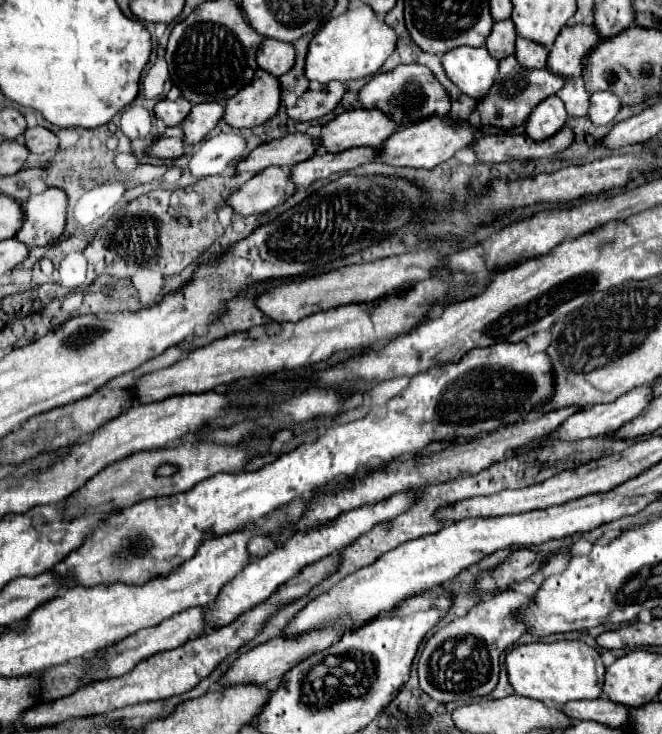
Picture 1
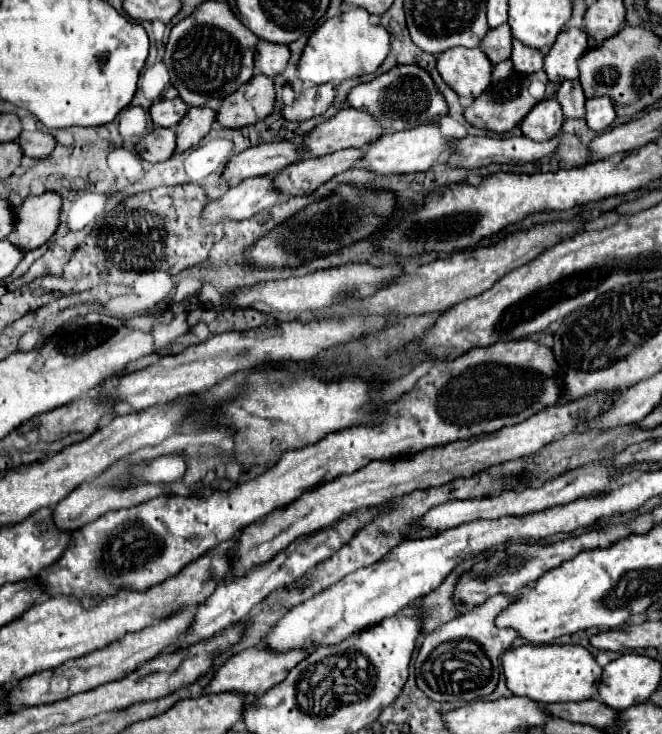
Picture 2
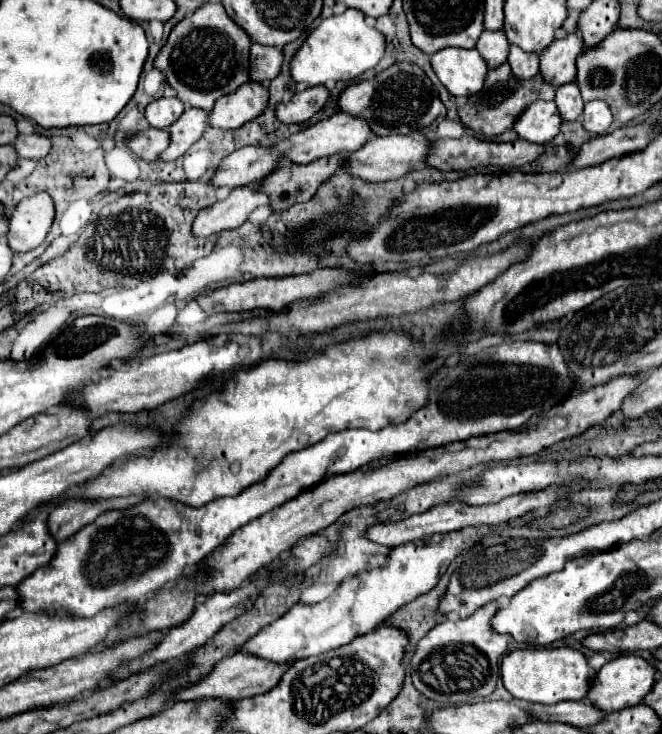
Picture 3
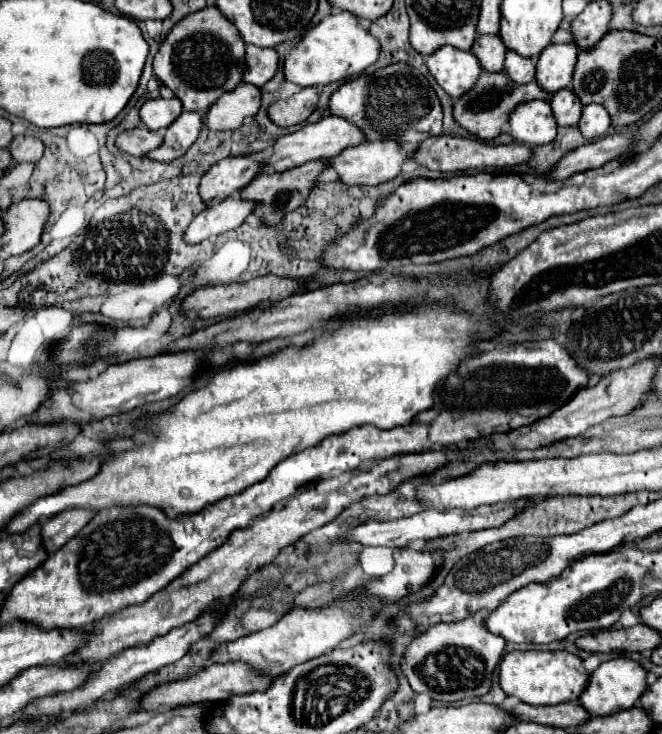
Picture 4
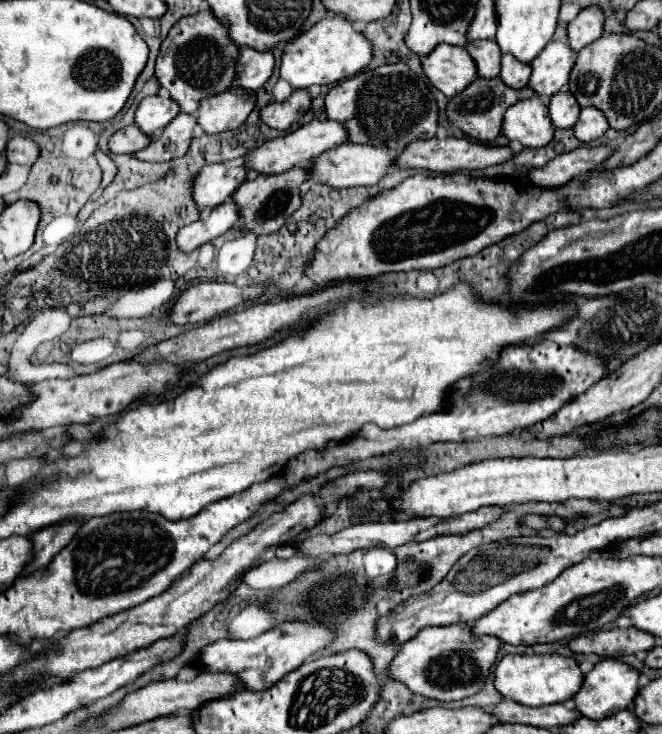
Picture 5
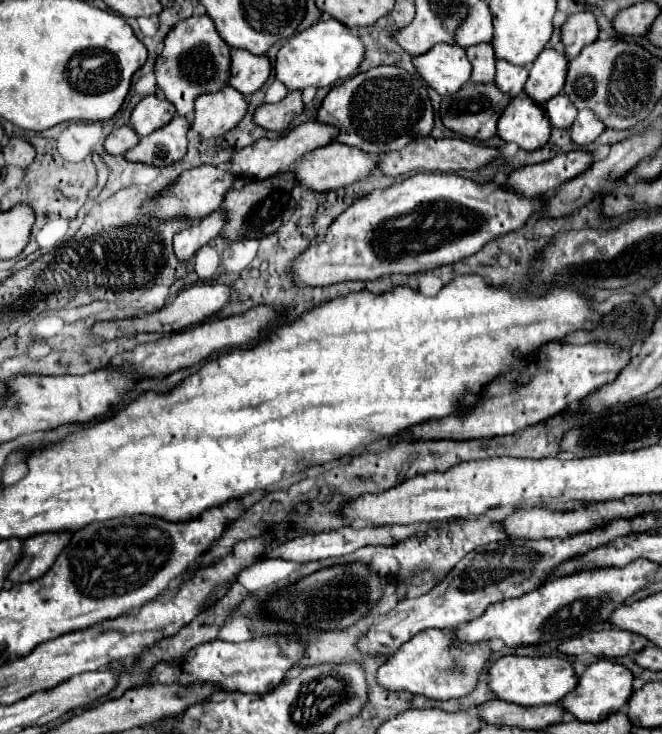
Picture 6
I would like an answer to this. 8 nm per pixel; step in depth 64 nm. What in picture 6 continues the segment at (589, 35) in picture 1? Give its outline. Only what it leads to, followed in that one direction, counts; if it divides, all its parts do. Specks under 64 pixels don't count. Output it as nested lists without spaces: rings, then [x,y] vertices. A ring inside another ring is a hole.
[[[548,48],[540,52],[540,56],[534,60],[524,90],[532,100],[544,104],[564,88],[566,72],[568,72],[566,54]]]

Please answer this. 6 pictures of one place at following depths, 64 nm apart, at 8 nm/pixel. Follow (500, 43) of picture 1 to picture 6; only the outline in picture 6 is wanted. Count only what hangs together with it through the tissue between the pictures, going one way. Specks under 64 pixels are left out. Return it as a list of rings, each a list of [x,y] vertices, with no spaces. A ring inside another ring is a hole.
[[[474,44],[466,48],[468,60],[472,62],[472,80],[486,84],[496,76],[496,56],[492,52],[492,44]]]

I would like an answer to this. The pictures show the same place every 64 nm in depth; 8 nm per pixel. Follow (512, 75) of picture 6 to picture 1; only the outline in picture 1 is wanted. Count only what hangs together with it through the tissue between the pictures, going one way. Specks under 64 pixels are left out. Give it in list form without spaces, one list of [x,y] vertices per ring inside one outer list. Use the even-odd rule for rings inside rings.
[[[520,36],[516,40],[516,60],[526,68],[546,68],[548,50],[542,44],[532,44],[532,40],[524,40]]]

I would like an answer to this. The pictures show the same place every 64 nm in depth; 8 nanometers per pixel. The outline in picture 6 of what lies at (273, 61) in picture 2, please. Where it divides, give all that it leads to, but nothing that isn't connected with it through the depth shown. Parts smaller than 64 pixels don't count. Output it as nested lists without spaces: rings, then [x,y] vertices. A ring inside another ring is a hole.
[[[232,50],[230,86],[234,86],[244,96],[254,94],[264,86],[270,76],[270,60],[266,54],[256,56],[244,50]]]

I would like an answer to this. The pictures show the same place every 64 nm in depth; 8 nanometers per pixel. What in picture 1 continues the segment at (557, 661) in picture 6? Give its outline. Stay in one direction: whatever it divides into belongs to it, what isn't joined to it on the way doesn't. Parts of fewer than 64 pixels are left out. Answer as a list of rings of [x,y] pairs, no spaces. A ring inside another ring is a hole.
[[[582,640],[520,644],[508,652],[506,668],[516,694],[554,706],[564,706],[570,700],[600,698],[606,672],[606,666],[602,664],[596,648],[584,644]]]

